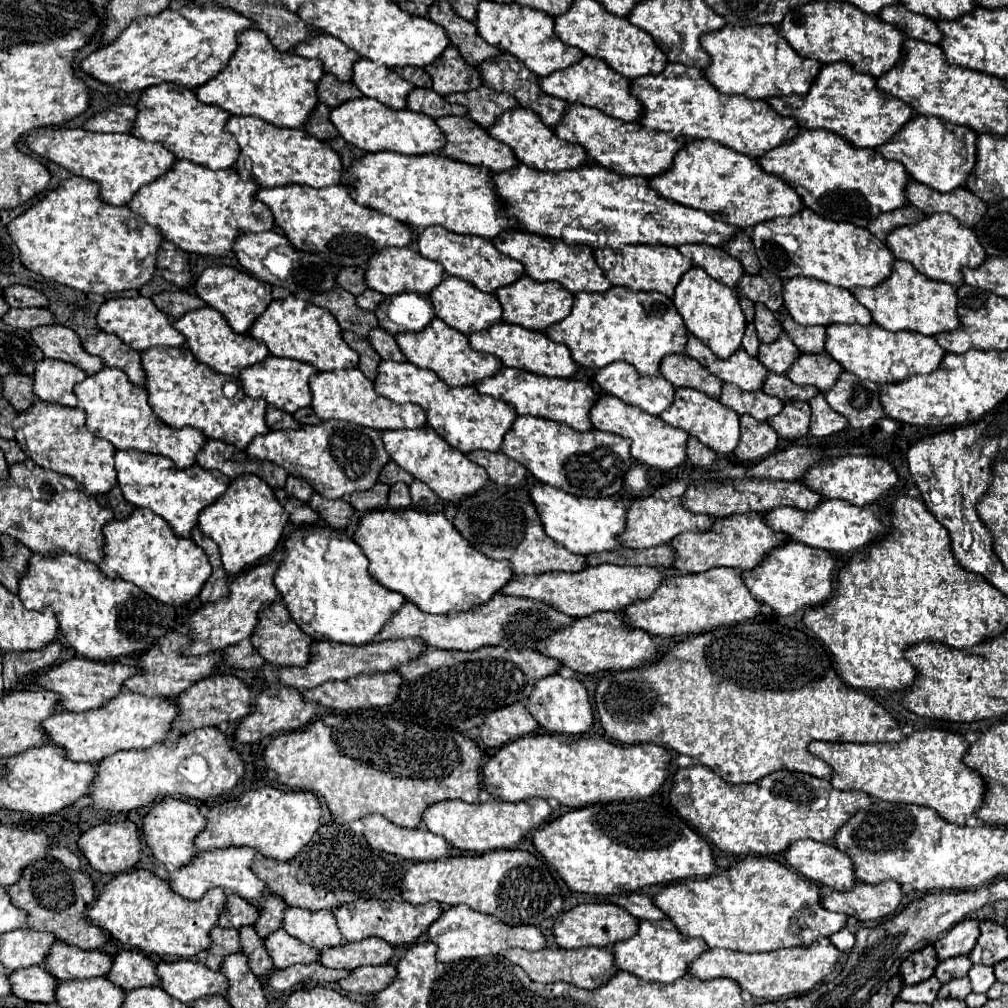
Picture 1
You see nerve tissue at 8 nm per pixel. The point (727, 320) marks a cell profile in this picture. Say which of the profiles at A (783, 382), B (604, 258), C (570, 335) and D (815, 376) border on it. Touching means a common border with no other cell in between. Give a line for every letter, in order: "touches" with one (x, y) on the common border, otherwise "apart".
A: apart
B: touches (679, 280)
C: touches (679, 315)
D: apart

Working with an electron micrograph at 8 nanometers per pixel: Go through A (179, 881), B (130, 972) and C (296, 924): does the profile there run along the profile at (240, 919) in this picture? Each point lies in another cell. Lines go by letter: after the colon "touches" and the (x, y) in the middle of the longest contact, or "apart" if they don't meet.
A: touches (238, 895)
B: apart
C: apart

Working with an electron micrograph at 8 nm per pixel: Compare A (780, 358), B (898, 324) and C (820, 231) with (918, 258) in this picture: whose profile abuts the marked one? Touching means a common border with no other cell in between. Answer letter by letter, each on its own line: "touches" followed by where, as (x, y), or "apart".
A: apart
B: touches (926, 274)
C: touches (890, 250)

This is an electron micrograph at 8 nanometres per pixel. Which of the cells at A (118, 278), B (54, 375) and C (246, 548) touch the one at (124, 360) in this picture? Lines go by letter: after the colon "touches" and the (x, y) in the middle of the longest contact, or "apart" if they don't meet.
A: apart
B: apart
C: apart

